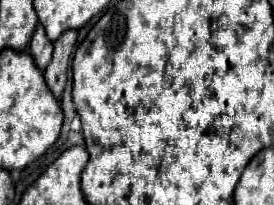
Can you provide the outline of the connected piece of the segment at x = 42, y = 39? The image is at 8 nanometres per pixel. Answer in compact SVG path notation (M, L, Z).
M42 24L36 26L36 32L30 40L30 54L34 56L36 64L40 70L44 70L48 64L50 64L50 58L52 58L52 42L46 38L46 32L42 28Z

